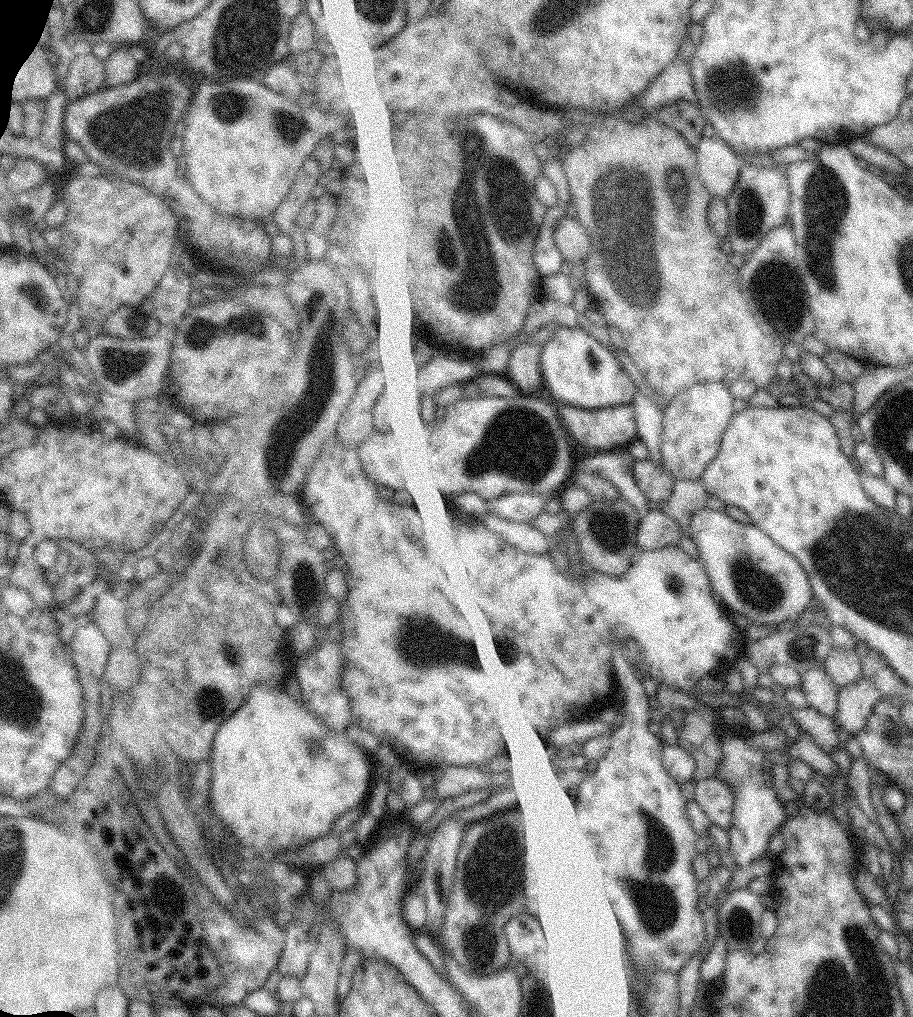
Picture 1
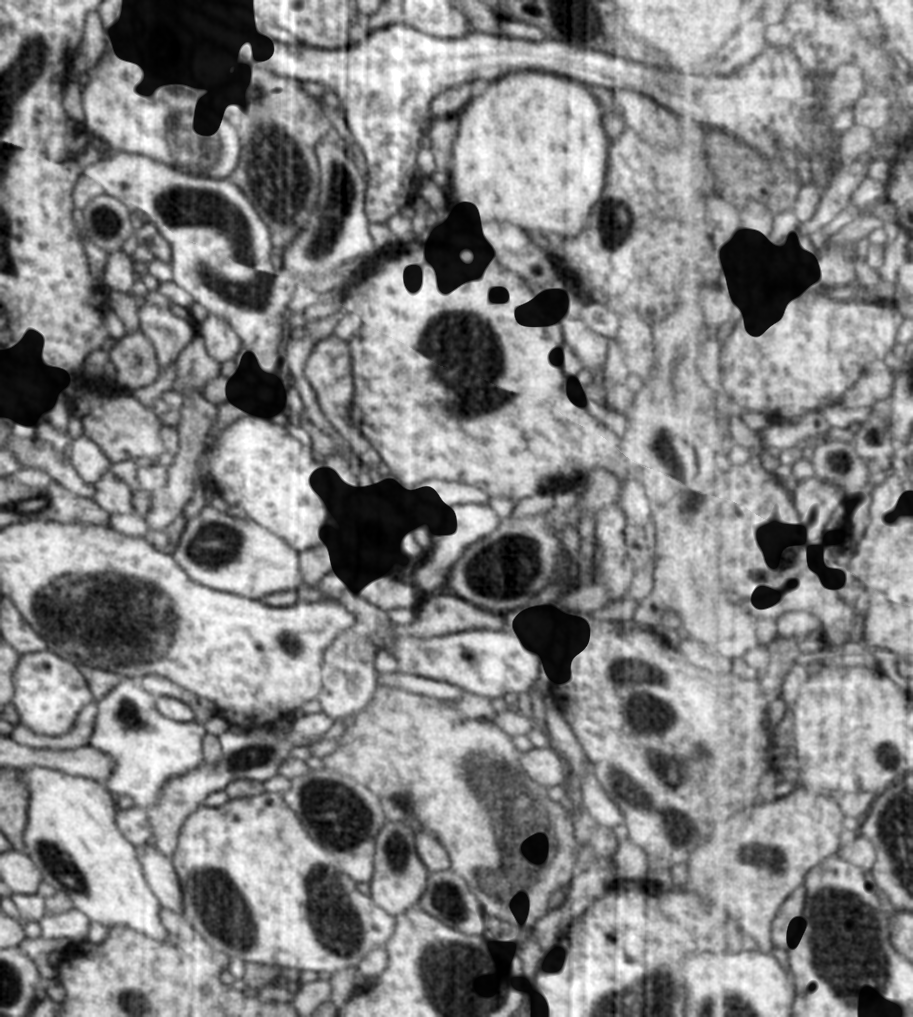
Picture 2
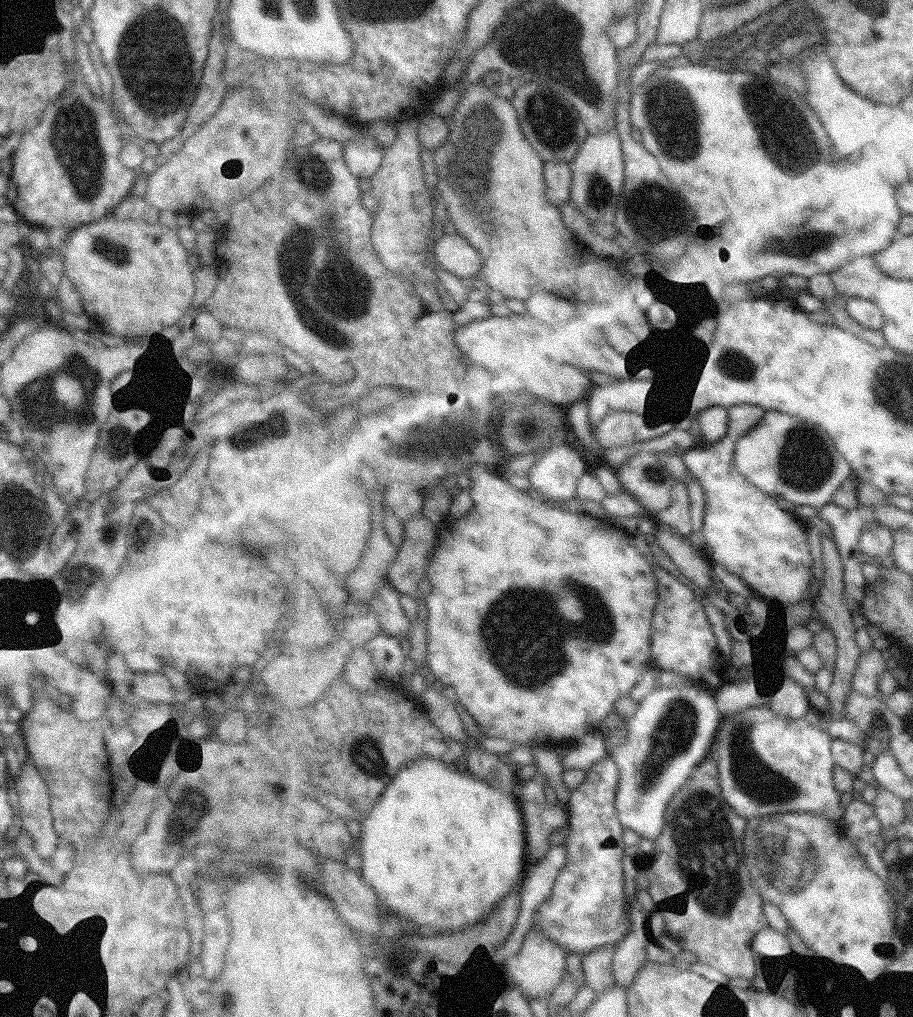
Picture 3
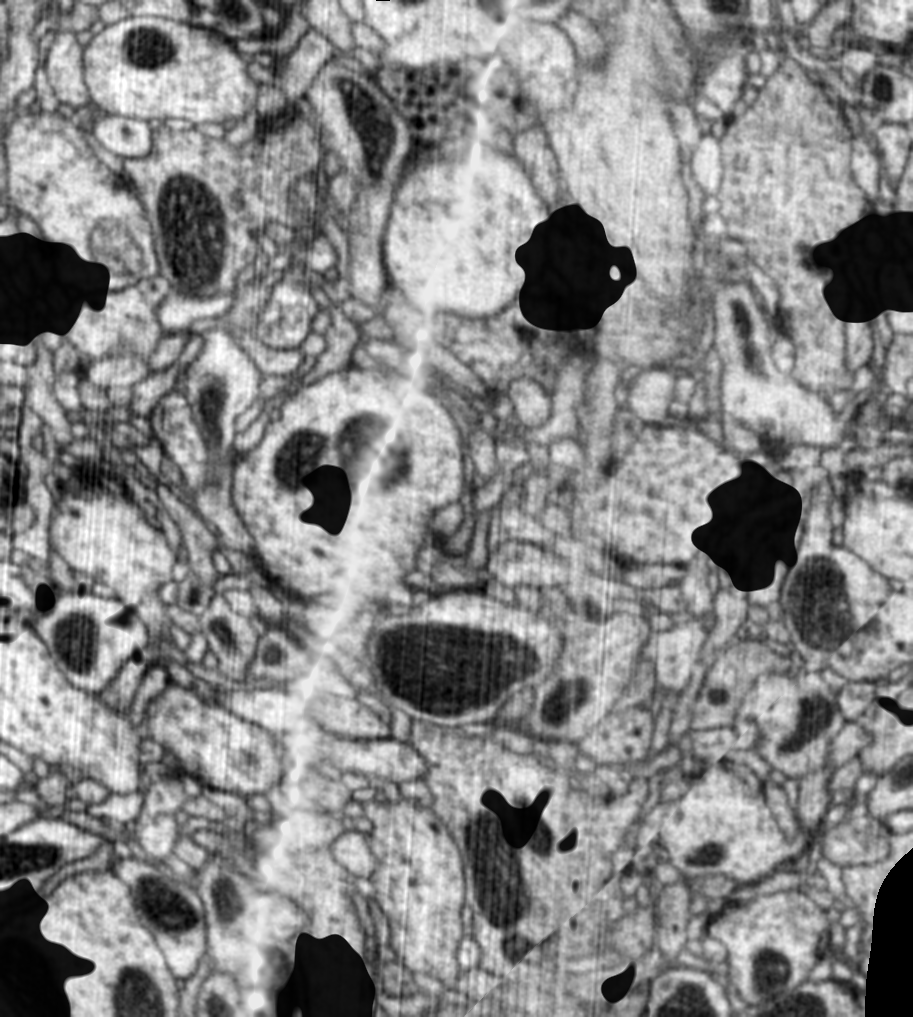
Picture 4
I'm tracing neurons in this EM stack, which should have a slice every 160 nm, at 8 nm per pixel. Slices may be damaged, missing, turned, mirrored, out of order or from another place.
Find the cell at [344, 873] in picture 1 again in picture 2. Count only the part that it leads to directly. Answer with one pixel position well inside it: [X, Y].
[448, 104]

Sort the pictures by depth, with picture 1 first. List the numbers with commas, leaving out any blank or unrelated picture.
1, 2, 3, 4

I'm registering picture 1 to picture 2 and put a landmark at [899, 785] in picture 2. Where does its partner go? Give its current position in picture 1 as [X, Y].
[226, 84]

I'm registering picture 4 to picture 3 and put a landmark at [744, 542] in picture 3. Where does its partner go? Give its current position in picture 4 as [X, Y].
[139, 558]

